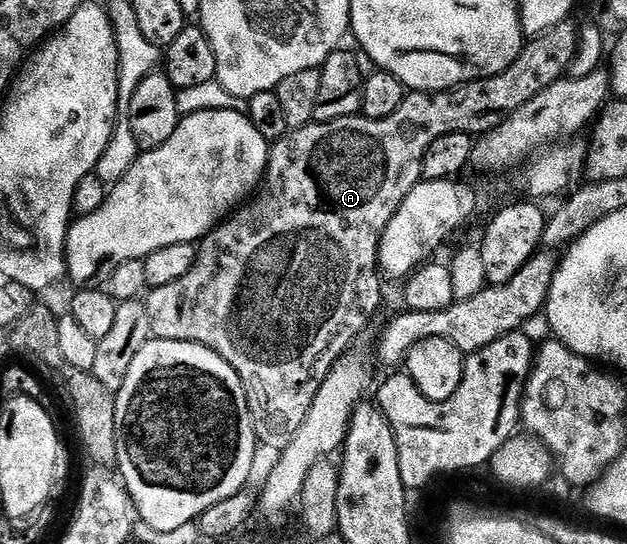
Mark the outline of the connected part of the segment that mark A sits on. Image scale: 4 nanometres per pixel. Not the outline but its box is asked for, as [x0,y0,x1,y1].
[148,21,579,453]

